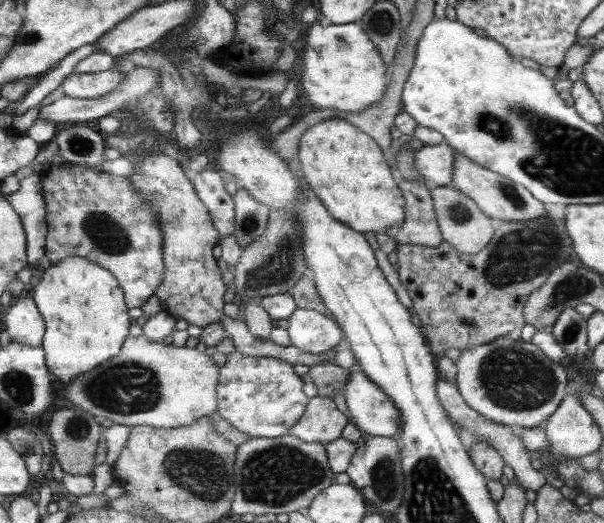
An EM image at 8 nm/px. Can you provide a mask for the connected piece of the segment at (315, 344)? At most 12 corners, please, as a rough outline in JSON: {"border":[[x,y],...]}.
{"border":[[297,308],[291,345],[322,354],[344,339],[330,315]]}

